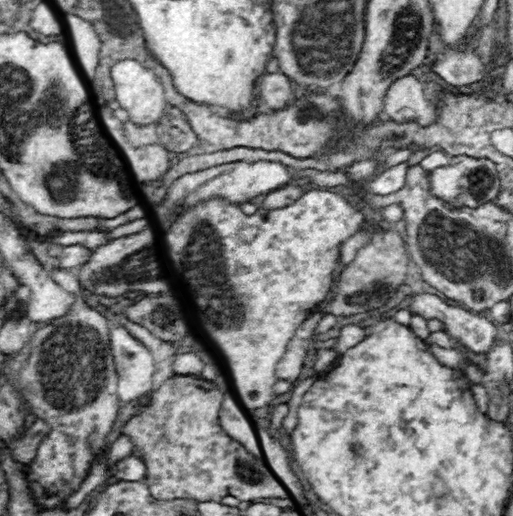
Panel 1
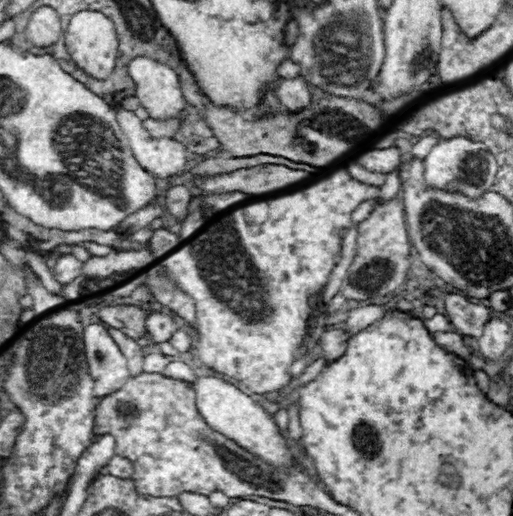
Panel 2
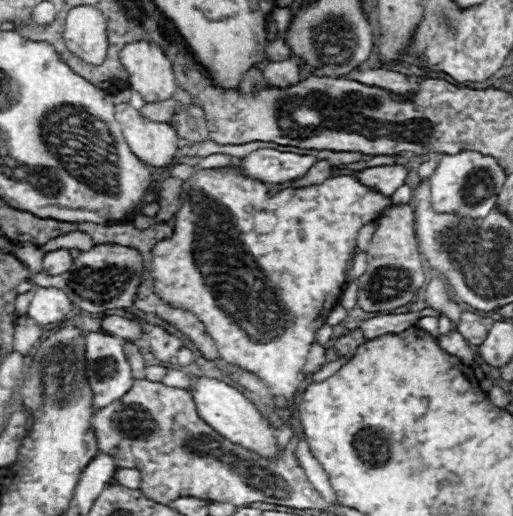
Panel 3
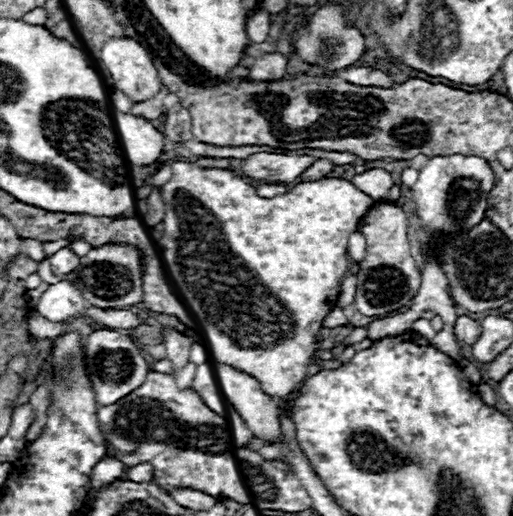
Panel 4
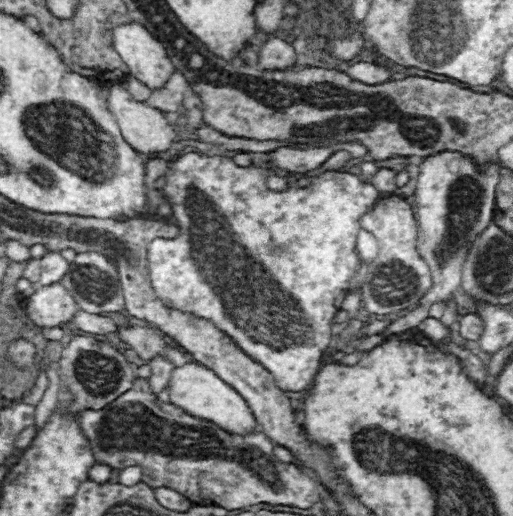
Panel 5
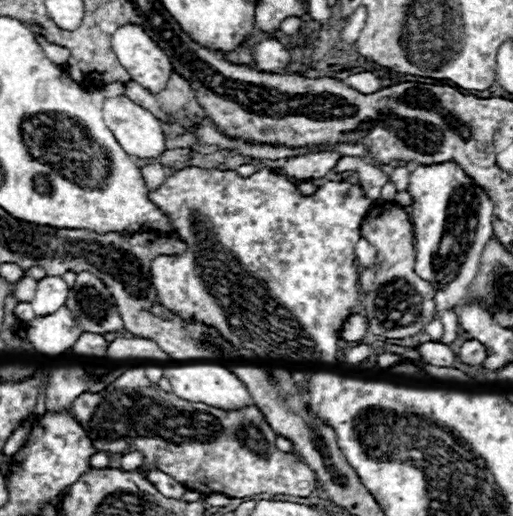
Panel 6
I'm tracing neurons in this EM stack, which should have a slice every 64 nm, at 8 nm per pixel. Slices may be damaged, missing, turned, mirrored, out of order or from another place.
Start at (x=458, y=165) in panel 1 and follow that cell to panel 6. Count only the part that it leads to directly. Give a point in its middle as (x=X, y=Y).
(x=453, y=220)

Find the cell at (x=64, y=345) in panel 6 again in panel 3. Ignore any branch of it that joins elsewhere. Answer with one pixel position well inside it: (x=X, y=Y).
(x=48, y=306)

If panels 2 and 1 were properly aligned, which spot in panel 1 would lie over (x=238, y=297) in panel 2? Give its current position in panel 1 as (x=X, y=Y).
(x=221, y=319)

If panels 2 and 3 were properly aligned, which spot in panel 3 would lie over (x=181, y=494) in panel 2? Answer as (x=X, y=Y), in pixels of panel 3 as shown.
(x=187, y=503)

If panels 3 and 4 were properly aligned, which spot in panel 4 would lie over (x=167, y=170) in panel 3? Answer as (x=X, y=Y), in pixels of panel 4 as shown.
(x=155, y=175)

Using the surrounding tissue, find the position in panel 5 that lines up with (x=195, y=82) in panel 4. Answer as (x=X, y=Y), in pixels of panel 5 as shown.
(x=210, y=77)

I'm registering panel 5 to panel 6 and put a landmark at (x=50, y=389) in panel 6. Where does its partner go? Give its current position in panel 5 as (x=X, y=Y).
(x=50, y=411)

